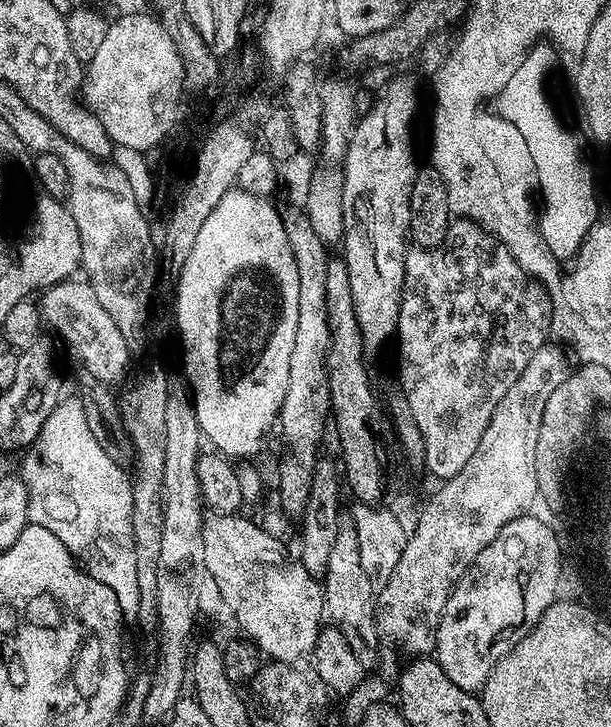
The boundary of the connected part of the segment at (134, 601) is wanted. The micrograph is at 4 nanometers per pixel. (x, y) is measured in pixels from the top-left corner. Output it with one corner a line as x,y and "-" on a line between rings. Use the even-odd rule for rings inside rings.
61,399
52,411
50,429
52,428
52,468
32,468
26,475
29,502
28,511
31,523
40,524
70,554
75,556
84,571
94,577
102,586
114,590
118,606
125,621
135,621
138,614
138,566
134,562
134,526
132,525
132,486
129,473
123,467
117,467
110,457
103,452
102,446
94,438
90,426
86,426
86,414
79,399

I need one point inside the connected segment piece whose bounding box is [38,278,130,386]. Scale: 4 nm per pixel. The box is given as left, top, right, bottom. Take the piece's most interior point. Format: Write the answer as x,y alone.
71,306

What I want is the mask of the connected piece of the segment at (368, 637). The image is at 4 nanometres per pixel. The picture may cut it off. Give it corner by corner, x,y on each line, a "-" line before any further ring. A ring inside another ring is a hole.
351,518
341,519
330,551
328,569
322,575
324,589
324,606
329,621
346,638
350,650
354,650
358,662
362,662
365,670
372,670
379,658
382,637
376,625
376,598
370,578
366,578
366,570
362,570
362,558
358,554
358,534
354,530

